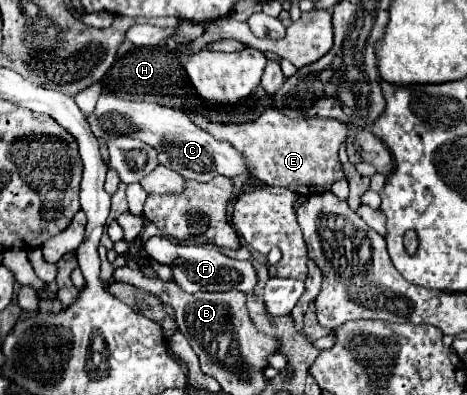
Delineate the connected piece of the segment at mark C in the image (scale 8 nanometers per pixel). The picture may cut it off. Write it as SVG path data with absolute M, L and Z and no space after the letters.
M101 94L95 110L87 116L87 122L93 134L101 140L109 140L111 136L133 136L151 144L153 148L163 152L159 154L159 162L179 172L187 180L209 182L215 176L235 178L241 174L249 174L245 156L241 156L237 148L209 136L209 132L205 132L203 128L193 126L193 120L189 120L187 114L173 108L165 108L153 102L131 102L113 94Z

